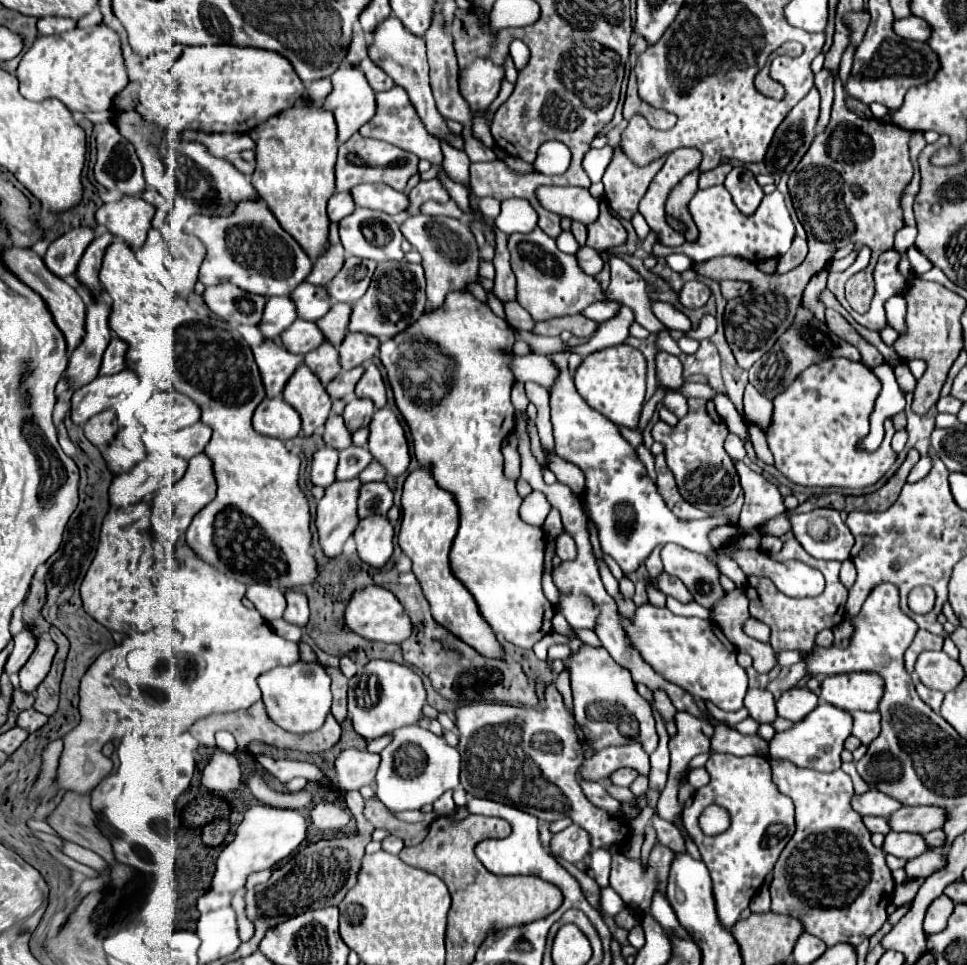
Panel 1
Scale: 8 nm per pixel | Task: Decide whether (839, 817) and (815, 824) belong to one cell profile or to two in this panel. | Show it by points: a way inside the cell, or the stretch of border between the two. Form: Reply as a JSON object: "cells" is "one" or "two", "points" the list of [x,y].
{"cells":"one","points":[[827,821]]}

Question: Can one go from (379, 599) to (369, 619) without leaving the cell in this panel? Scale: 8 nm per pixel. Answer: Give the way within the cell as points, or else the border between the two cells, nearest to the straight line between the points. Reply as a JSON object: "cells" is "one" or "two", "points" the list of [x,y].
{"cells":"one","points":[[369,605]]}

